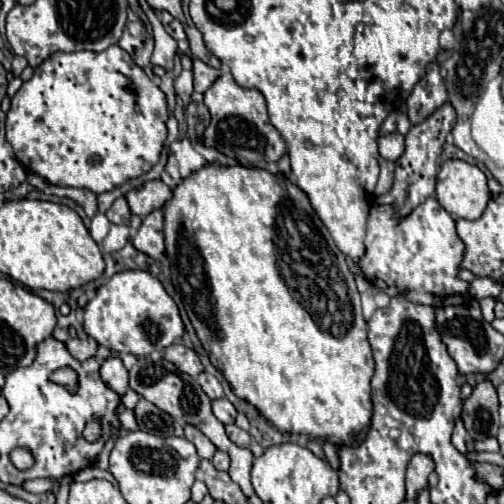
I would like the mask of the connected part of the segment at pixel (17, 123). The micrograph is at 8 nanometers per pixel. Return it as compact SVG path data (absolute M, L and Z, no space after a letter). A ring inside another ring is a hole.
M114 44L102 52L90 52L90 50L58 52L58 54L52 54L50 58L46 58L46 62L40 64L40 68L34 72L34 76L28 82L24 82L12 98L12 106L6 114L6 140L10 142L16 158L22 162L26 172L34 172L34 174L42 176L46 182L56 184L56 186L84 188L94 194L102 194L102 192L108 192L108 190L114 190L114 188L126 184L128 180L144 176L158 162L162 144L166 140L166 120L168 120L168 108L166 108L164 92L144 74L144 70L130 58L130 54L126 54L126 50L122 50L118 44Z

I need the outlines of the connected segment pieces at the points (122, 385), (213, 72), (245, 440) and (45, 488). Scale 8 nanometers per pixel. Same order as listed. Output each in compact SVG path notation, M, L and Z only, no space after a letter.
M110 356L102 362L100 378L108 388L118 392L120 396L128 390L128 370L124 368L124 364L118 356Z
M198 58L194 60L194 70L192 72L194 72L194 90L200 92L200 94L206 92L218 80L218 76L220 76L220 70L204 64Z
M228 424L228 426L226 426L226 434L228 434L228 438L230 438L234 444L238 444L238 446L242 446L242 448L250 446L250 434L248 434L246 430L238 428L236 424Z
M40 478L40 480L24 482L22 488L28 490L28 492L34 492L34 494L42 494L42 492L50 492L50 490L52 490L52 484L54 484L52 480L44 480L44 478Z

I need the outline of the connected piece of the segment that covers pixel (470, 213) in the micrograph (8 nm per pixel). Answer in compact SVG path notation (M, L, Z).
M446 160L436 176L436 198L452 216L476 220L490 200L484 172L464 160Z

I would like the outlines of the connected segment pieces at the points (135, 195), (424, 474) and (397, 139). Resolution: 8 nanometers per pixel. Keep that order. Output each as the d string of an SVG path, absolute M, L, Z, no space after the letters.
M150 180L142 188L130 190L126 198L128 198L132 214L146 216L150 214L150 210L164 208L164 204L172 198L172 190L162 180Z
M414 454L406 470L406 498L418 498L418 492L426 486L428 474L434 470L434 462L426 454Z
M394 132L394 134L388 134L388 136L380 136L378 138L378 146L380 146L380 156L394 162L404 152L404 136L400 132Z

